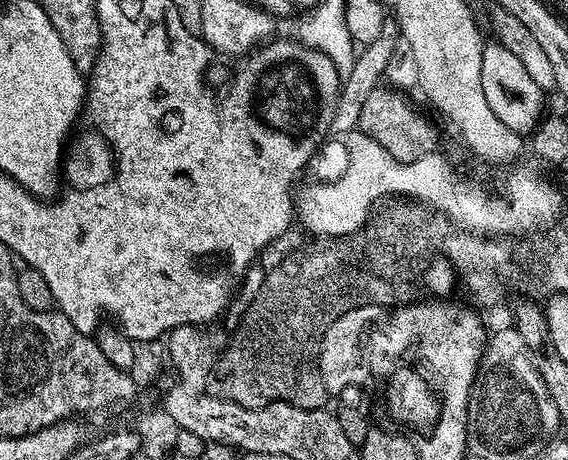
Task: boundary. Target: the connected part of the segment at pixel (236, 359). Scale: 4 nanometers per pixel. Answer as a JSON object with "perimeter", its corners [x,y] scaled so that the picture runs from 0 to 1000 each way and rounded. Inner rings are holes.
{"perimeter":[[[718,428],[680,430],[625,507],[560,517],[551,524],[558,528],[505,557],[489,580],[477,583],[454,620],[445,661],[426,680],[417,722],[384,770],[363,833],[363,852],[377,867],[430,885],[511,876],[526,889],[567,891],[574,883],[576,852],[562,811],[562,759],[576,715],[583,715],[604,680],[618,680],[618,672],[678,672],[685,633],[699,633],[699,650],[706,650],[713,633],[734,650],[738,637],[727,630],[727,620],[741,624],[745,615],[745,602],[734,589],[746,600],[759,563],[755,535],[757,541],[759,533],[769,539],[776,528],[776,511],[762,511],[762,502],[798,502],[803,491],[799,485],[794,493],[776,493],[789,470],[755,467],[755,459],[748,459],[752,448],[752,441]]]}

